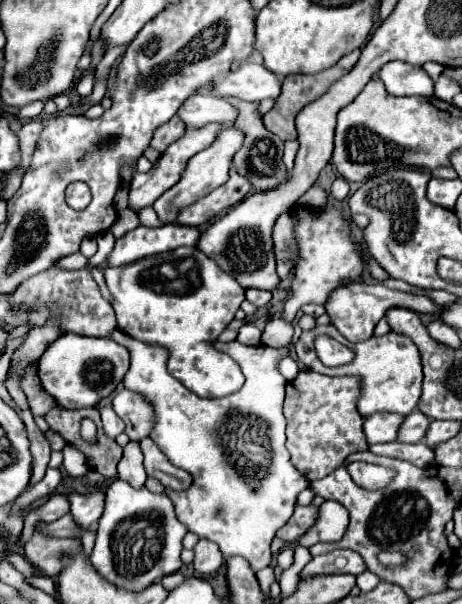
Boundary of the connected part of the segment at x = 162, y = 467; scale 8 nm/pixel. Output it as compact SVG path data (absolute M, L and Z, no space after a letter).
M150 437L142 439L140 447L144 453L144 469L148 477L158 479L164 487L174 489L174 491L184 491L190 487L190 481L192 481L190 473L174 467Z

